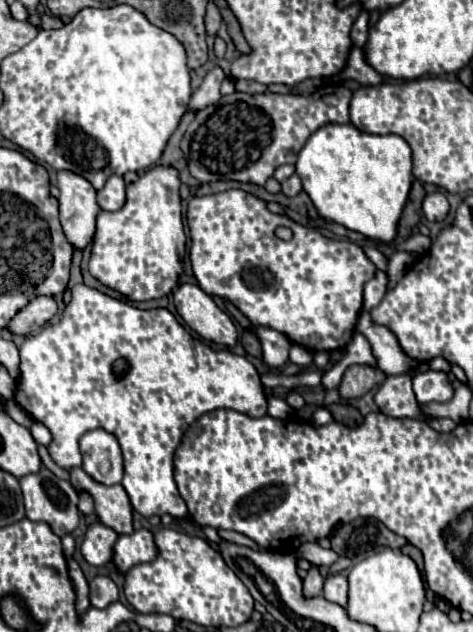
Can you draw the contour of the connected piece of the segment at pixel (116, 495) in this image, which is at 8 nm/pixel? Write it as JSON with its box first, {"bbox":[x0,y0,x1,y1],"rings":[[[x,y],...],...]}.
{"bbox":[70,472,132,534],"rings":[[[70,472],[70,484],[76,492],[88,492],[100,522],[116,534],[132,534],[132,504],[122,484],[104,486],[94,482],[86,472]]]}

